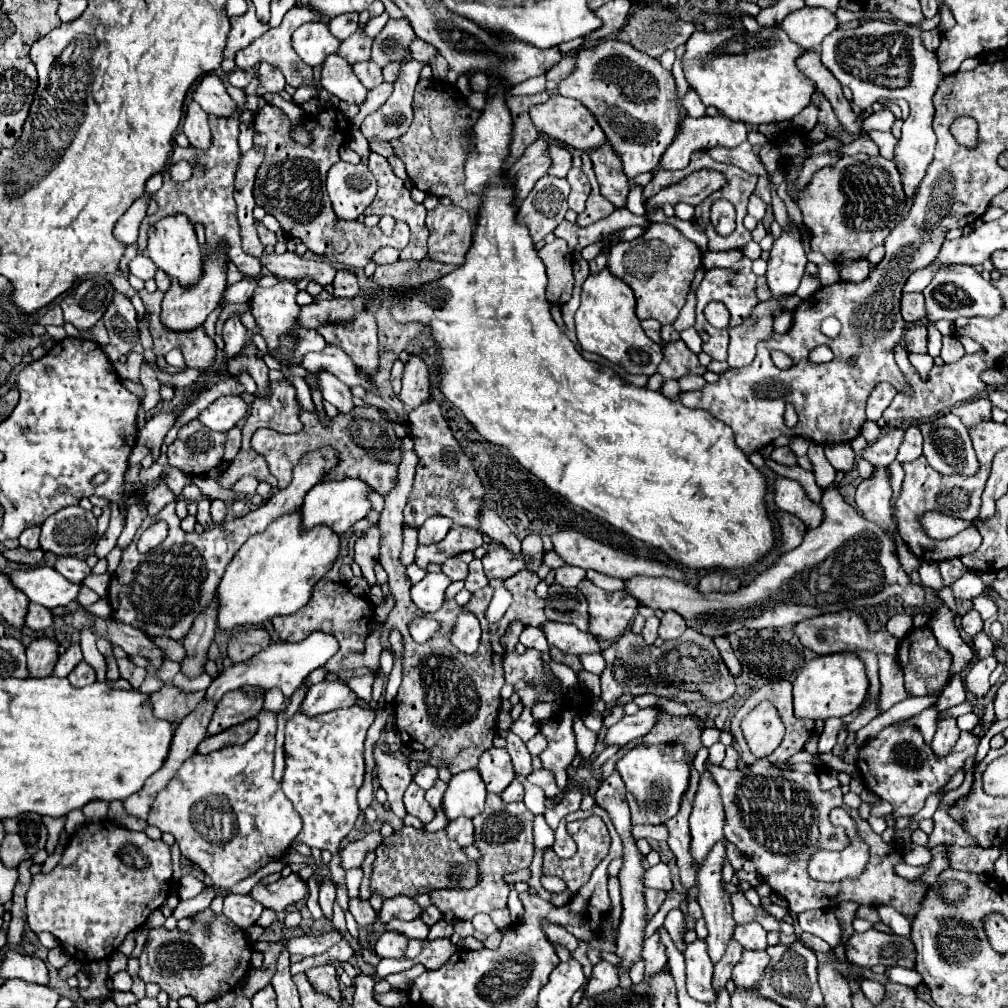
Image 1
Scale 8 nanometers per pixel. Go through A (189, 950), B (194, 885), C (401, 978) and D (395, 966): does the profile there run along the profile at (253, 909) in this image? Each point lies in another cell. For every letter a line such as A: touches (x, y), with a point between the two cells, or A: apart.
A: touches (233, 922)
B: apart
C: apart
D: apart

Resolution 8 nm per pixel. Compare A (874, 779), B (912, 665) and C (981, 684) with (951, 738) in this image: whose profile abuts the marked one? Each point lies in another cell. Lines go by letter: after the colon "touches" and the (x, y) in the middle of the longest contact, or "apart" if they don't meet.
A: touches (950, 753)
B: apart
C: apart

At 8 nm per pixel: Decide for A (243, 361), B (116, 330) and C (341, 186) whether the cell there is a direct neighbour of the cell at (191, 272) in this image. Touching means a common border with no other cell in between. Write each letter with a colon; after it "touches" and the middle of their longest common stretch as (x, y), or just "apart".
A: apart
B: apart
C: apart

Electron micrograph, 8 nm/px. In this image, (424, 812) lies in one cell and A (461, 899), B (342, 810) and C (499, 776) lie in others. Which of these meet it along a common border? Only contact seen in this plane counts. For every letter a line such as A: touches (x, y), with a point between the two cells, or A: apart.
A: apart
B: apart
C: apart

